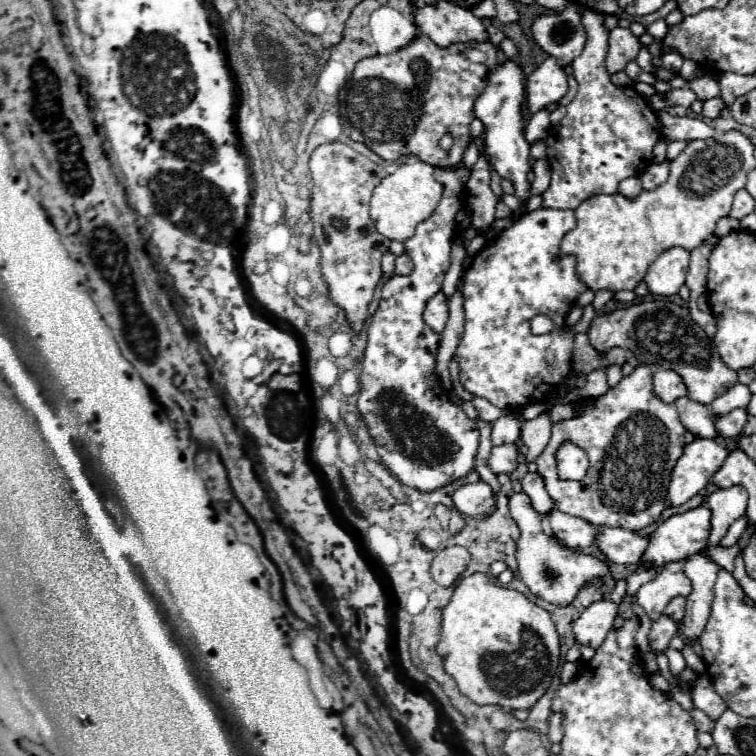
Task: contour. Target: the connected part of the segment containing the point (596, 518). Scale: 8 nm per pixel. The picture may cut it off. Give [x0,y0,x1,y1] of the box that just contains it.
[535,366,685,532]

